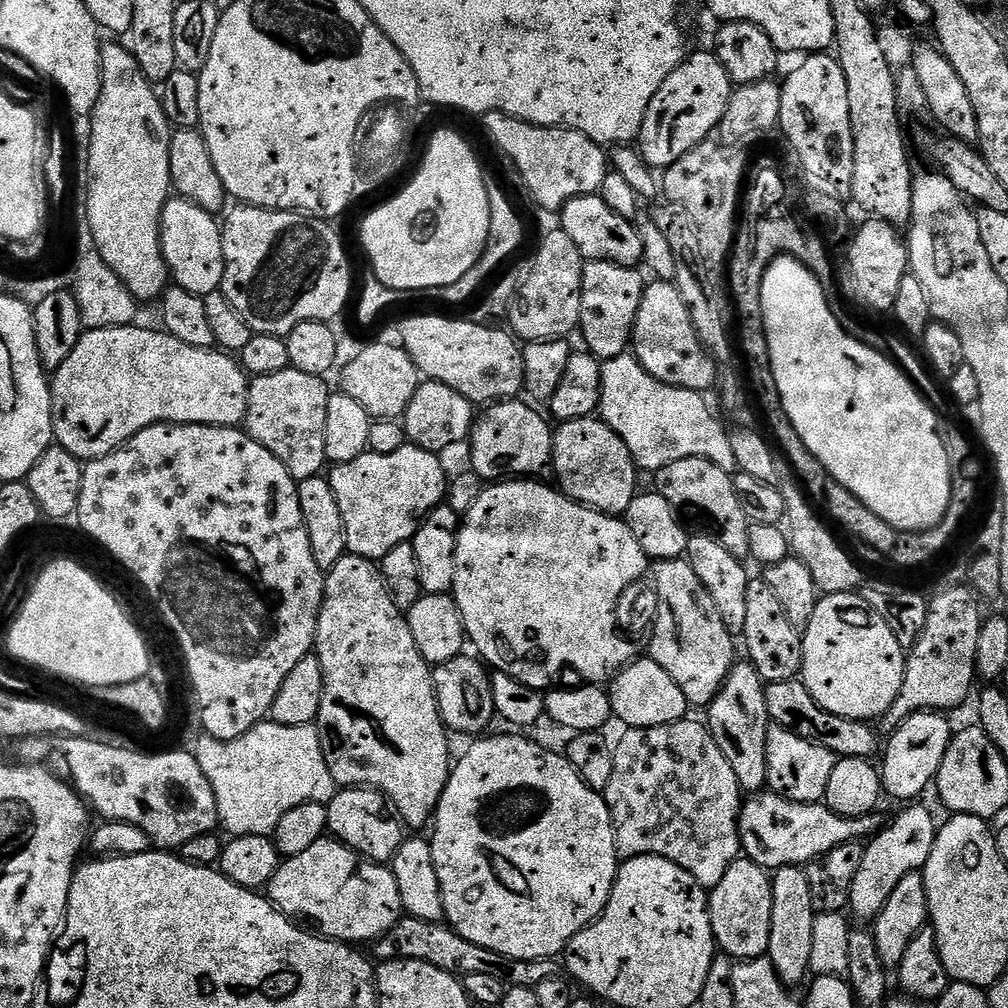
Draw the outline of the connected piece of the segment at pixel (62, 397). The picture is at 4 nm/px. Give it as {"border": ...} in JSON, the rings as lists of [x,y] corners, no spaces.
{"border":[[[136,327],[93,328],[85,331],[80,337],[78,346],[74,346],[70,358],[66,358],[66,362],[62,362],[62,366],[55,369],[54,375],[51,377],[52,426],[55,443],[59,447],[65,448],[70,454],[77,456],[82,462],[96,460],[100,456],[110,454],[116,448],[121,448],[127,440],[134,438],[134,434],[146,430],[146,426],[154,426],[155,424],[213,424],[219,428],[235,428],[244,423],[244,415],[248,410],[250,377],[229,353],[211,348],[195,348],[163,330],[155,332],[152,328]]]}

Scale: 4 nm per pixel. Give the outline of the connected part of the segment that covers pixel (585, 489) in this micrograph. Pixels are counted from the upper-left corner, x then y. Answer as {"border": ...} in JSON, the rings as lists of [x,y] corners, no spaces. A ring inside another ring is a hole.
{"border":[[[592,416],[581,420],[565,420],[559,427],[552,438],[551,467],[556,468],[556,476],[561,484],[559,487],[564,495],[610,516],[619,517],[627,513],[630,502],[638,495],[638,469],[626,442],[614,434],[609,424]]]}

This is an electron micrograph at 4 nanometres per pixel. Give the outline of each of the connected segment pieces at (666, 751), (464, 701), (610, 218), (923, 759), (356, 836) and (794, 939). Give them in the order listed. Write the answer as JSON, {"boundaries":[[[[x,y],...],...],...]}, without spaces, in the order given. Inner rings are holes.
{"boundaries":[[[[685,718],[666,726],[627,729],[623,733],[625,736],[620,741],[615,741],[612,754],[614,774],[610,774],[610,782],[605,786],[602,795],[608,803],[608,809],[612,815],[614,830],[616,831],[616,850],[621,857],[657,856],[658,858],[666,858],[670,862],[682,866],[682,870],[686,870],[705,890],[711,890],[718,886],[718,882],[722,882],[722,878],[726,878],[726,870],[730,870],[734,861],[741,859],[742,856],[742,843],[740,841],[742,789],[734,774],[734,766],[730,766],[730,762],[726,762],[726,754],[722,754],[722,750],[718,750],[718,742],[714,742],[707,723],[700,721],[699,724],[698,721],[692,719]]],[[[461,654],[450,662],[435,665],[432,681],[436,687],[436,701],[444,727],[449,733],[461,732],[462,735],[468,736],[467,738],[476,738],[491,729],[488,727],[491,726],[492,720],[497,719],[497,714],[489,669],[475,655],[468,655]]],[[[599,194],[574,198],[564,205],[558,219],[559,227],[570,238],[570,242],[578,246],[585,261],[614,262],[627,268],[636,268],[643,261],[644,247],[639,227],[633,221],[622,218],[617,212],[610,210],[610,206],[606,206]]],[[[936,710],[914,712],[907,716],[895,729],[896,732],[888,740],[888,749],[884,752],[882,763],[882,788],[896,800],[916,802],[927,788],[933,787],[942,758],[946,758],[946,750],[954,735],[954,728],[948,725],[947,715]]],[[[344,788],[326,805],[328,832],[368,860],[388,862],[406,838],[406,828],[387,799],[374,788]]],[[[800,866],[775,869],[772,876],[772,929],[766,956],[784,984],[795,986],[809,979],[812,967],[810,952],[814,947],[814,922],[817,915],[816,907],[812,905],[807,871]]]]}

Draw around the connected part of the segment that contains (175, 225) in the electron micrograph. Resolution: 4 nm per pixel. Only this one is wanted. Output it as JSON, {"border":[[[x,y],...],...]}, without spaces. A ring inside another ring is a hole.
{"border":[[[183,198],[169,199],[160,219],[160,245],[175,287],[202,297],[221,291],[224,283],[222,228],[213,213]]]}

